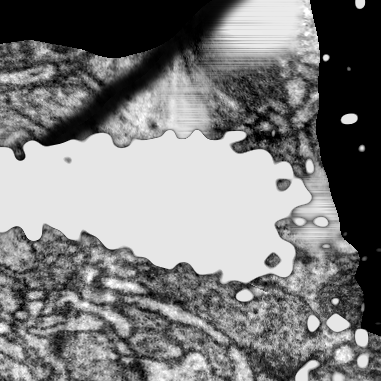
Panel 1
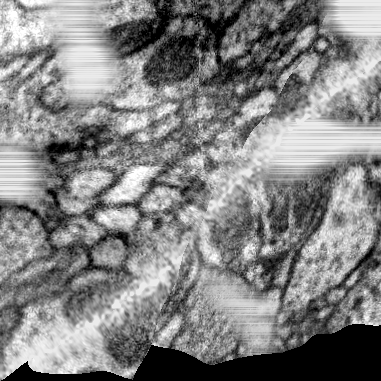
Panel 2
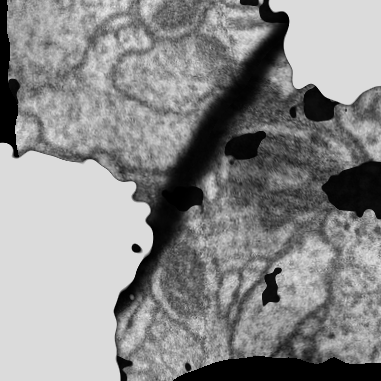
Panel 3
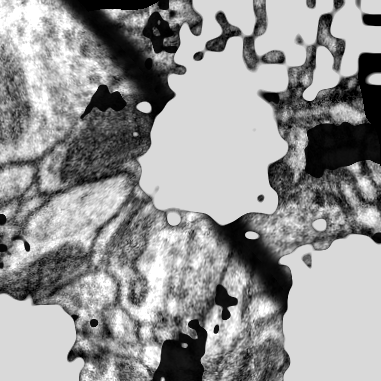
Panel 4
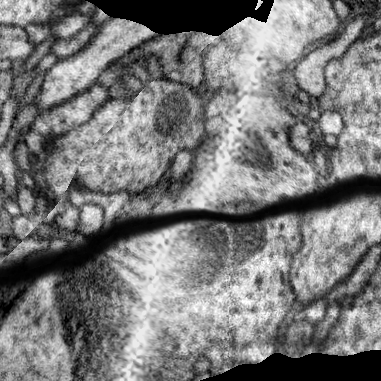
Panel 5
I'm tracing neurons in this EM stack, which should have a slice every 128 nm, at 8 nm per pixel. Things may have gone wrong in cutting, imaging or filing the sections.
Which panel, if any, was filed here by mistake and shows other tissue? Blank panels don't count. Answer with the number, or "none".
1

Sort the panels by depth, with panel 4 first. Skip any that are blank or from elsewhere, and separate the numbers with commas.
4, 3, 2, 5

